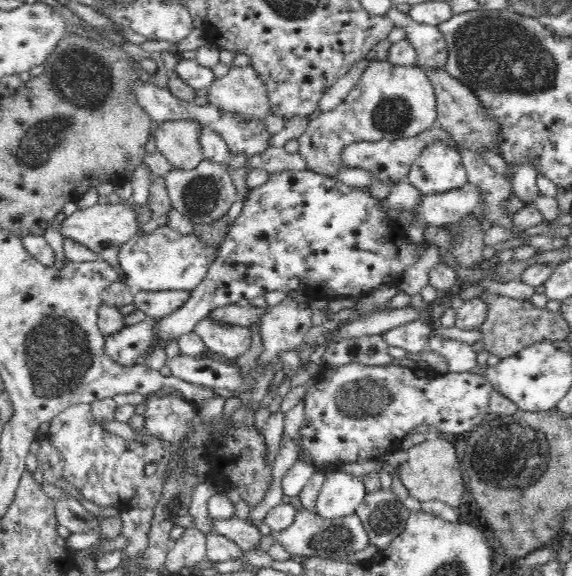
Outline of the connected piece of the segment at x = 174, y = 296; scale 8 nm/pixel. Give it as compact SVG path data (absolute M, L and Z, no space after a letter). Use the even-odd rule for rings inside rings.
M137 291L134 292L133 302L136 308L145 312L148 318L166 318L190 298L190 291Z

